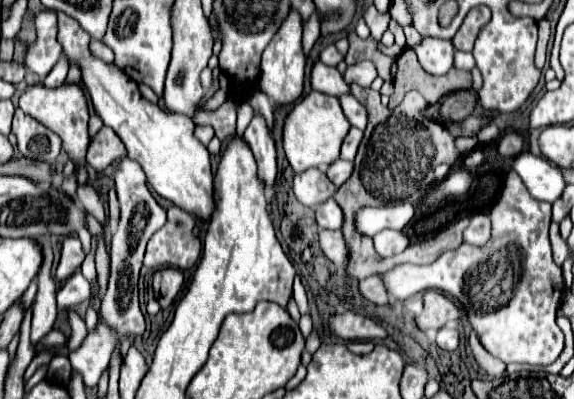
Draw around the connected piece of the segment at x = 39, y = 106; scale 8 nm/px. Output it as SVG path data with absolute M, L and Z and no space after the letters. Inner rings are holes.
M64 83L54 89L46 89L44 85L32 85L28 87L20 97L20 109L24 113L30 113L34 119L38 119L42 125L52 129L62 139L62 149L68 153L70 161L78 167L76 183L86 185L88 183L88 171L86 171L86 149L90 143L88 137L88 101L78 83Z

